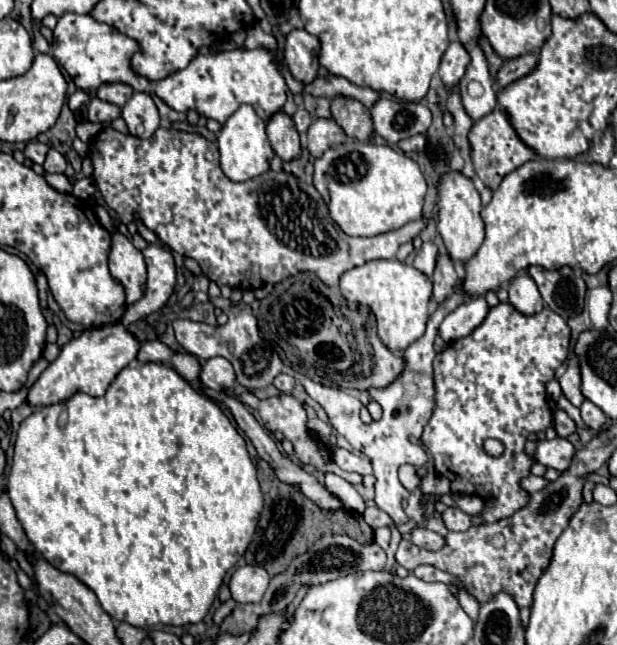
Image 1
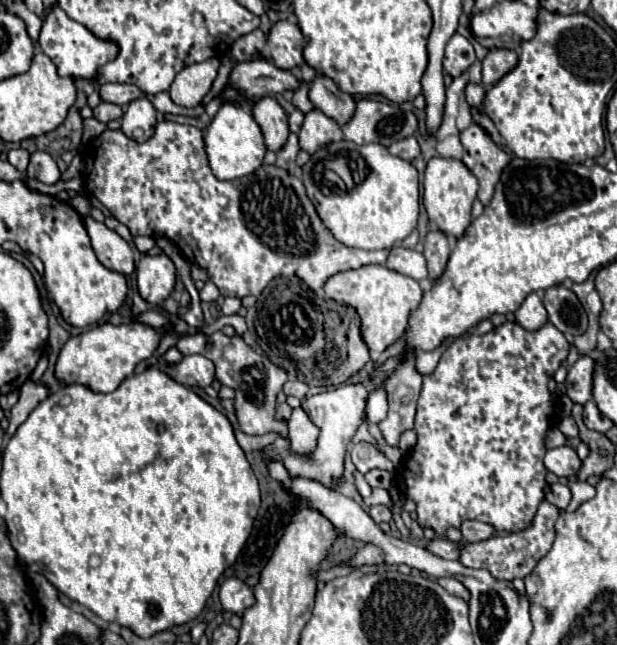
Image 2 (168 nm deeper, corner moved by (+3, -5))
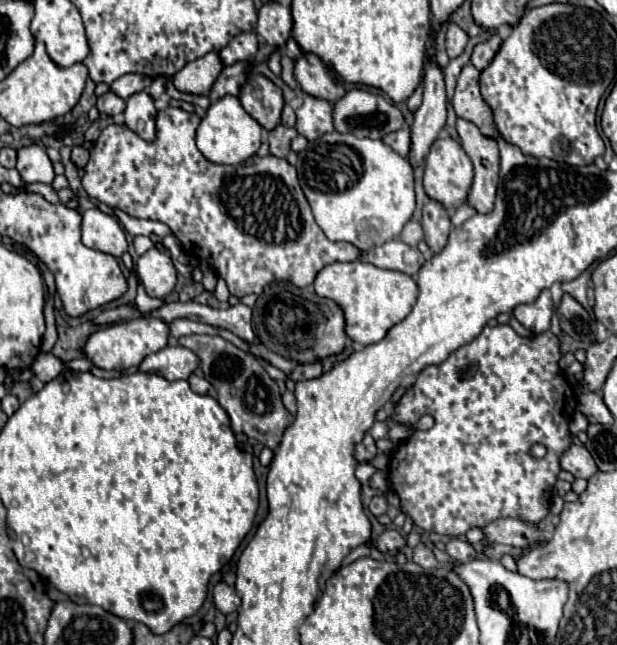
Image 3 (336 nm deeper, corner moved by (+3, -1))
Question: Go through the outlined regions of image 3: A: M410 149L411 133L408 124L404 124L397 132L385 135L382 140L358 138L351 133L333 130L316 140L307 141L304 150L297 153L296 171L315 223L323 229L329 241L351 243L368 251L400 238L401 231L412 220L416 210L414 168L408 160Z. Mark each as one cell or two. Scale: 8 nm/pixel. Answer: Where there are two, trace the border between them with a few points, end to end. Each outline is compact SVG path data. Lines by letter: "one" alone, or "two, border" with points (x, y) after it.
A: two, border (381, 140), (394, 152), (407, 158)

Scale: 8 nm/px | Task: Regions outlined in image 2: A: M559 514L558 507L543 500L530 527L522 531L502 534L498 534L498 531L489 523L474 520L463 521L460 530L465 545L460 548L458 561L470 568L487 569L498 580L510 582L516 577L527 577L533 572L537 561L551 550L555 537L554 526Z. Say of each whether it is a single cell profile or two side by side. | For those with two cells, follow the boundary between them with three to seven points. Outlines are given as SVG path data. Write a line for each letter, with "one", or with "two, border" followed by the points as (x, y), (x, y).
A: two, border (498, 534), (484, 540), (465, 543)

